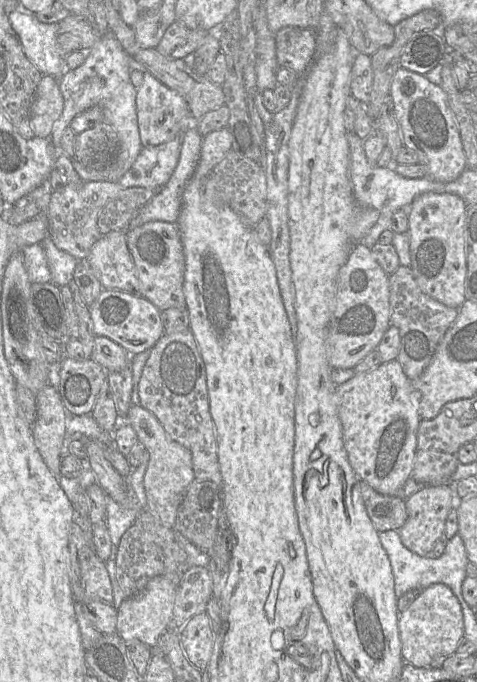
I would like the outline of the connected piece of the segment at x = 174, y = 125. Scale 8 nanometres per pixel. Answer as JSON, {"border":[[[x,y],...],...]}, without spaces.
{"border":[[[148,70],[143,72],[143,83],[137,88],[136,112],[140,139],[143,147],[158,146],[176,138],[194,127],[194,119],[185,98],[169,88]]]}

